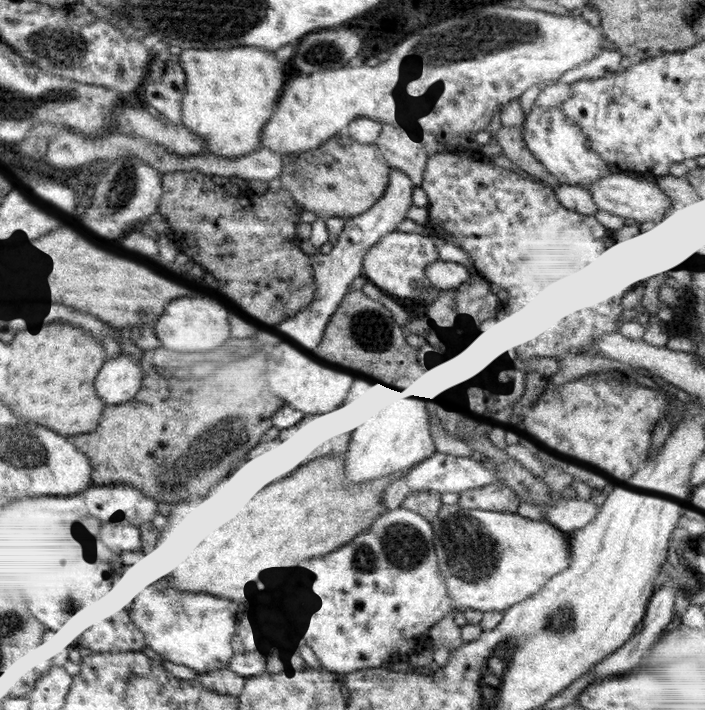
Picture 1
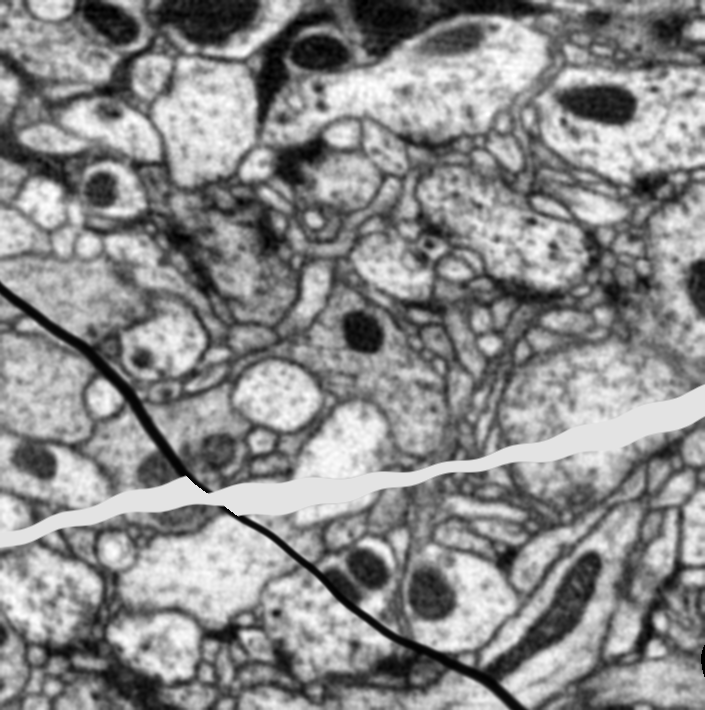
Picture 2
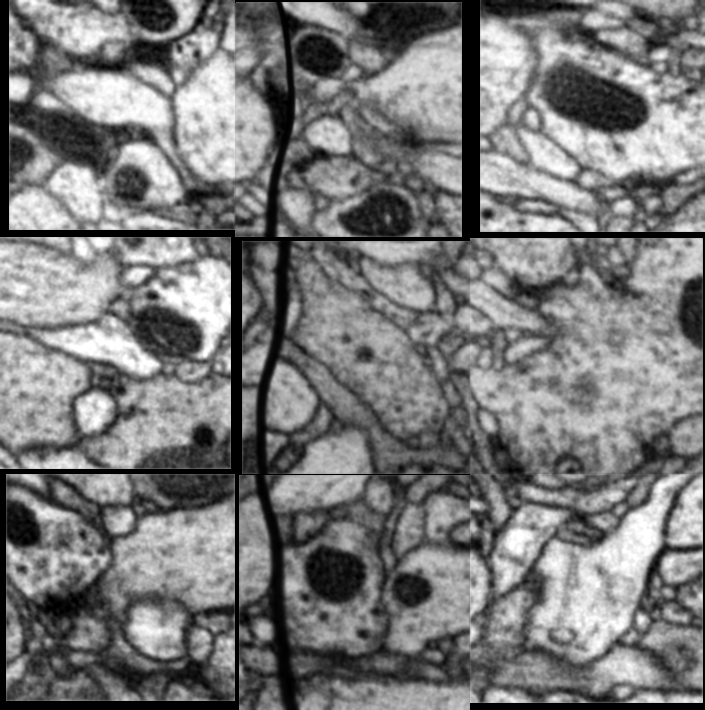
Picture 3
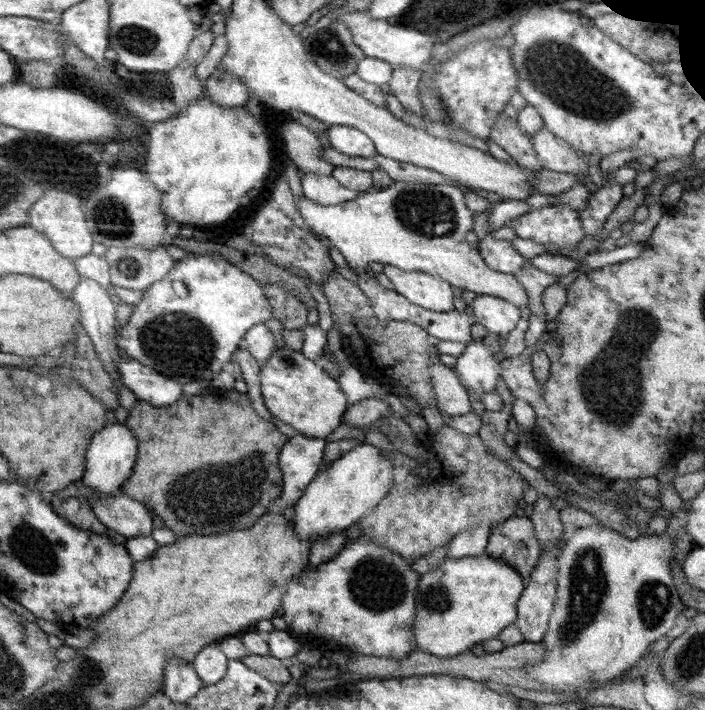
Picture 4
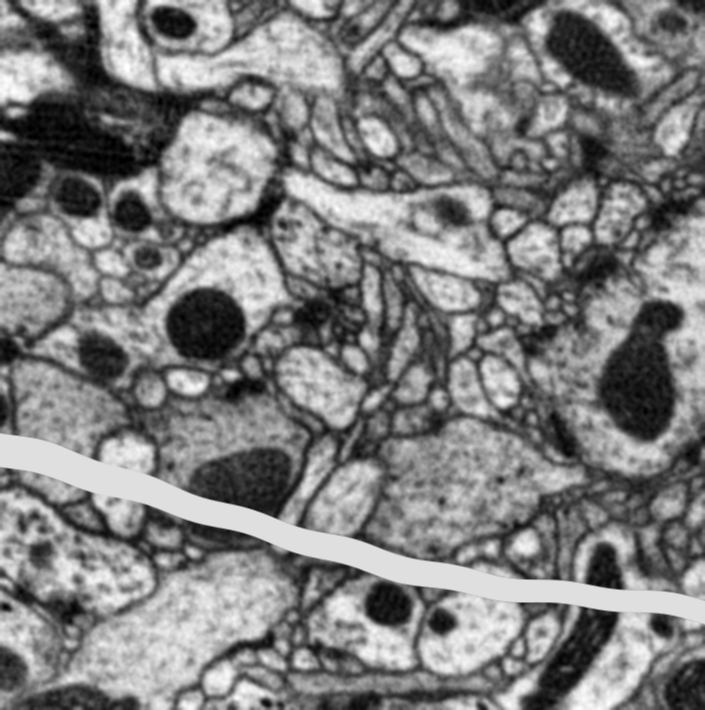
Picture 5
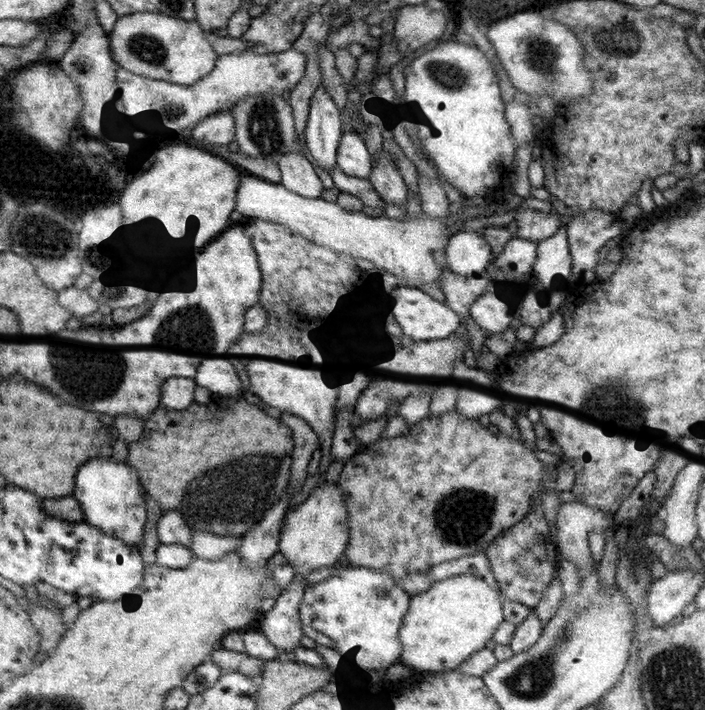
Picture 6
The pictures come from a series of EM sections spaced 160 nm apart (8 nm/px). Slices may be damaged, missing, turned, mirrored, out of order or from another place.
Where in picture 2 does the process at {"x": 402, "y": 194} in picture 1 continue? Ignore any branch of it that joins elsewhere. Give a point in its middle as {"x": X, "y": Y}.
{"x": 318, "y": 278}

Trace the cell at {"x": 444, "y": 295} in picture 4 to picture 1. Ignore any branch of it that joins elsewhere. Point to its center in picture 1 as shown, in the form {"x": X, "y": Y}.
{"x": 397, "y": 265}

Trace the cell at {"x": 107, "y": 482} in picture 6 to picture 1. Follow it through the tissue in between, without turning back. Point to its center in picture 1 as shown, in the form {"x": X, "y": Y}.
{"x": 119, "y": 379}

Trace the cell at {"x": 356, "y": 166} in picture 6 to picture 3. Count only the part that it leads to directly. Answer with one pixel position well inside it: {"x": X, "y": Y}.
{"x": 329, "y": 134}

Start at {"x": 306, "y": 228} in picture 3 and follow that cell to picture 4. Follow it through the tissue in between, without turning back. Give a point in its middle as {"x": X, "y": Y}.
{"x": 324, "y": 191}

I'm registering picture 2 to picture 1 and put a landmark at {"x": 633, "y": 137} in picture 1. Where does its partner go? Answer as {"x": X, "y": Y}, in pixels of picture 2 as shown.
{"x": 627, "y": 148}

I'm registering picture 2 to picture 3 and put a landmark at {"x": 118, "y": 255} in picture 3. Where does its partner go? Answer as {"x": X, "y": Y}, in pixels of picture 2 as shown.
{"x": 96, "y": 274}

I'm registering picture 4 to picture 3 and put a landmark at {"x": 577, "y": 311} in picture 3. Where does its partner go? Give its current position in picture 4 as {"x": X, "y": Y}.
{"x": 601, "y": 299}

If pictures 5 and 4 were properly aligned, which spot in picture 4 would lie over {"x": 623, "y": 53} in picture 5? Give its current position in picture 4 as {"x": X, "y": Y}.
{"x": 593, "y": 68}

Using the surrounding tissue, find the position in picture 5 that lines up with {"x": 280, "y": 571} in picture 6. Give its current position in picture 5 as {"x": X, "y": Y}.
{"x": 291, "y": 589}

